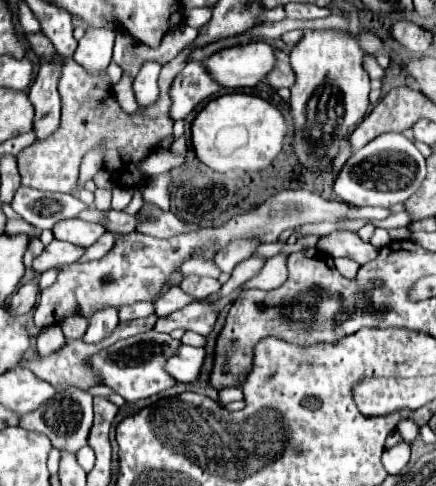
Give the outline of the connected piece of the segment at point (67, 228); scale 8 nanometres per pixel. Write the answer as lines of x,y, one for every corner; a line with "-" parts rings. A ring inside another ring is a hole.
64,219
54,225
54,237
60,241
68,241
78,247
90,247
96,243
98,235
102,235
106,229
98,223
88,223
82,219

